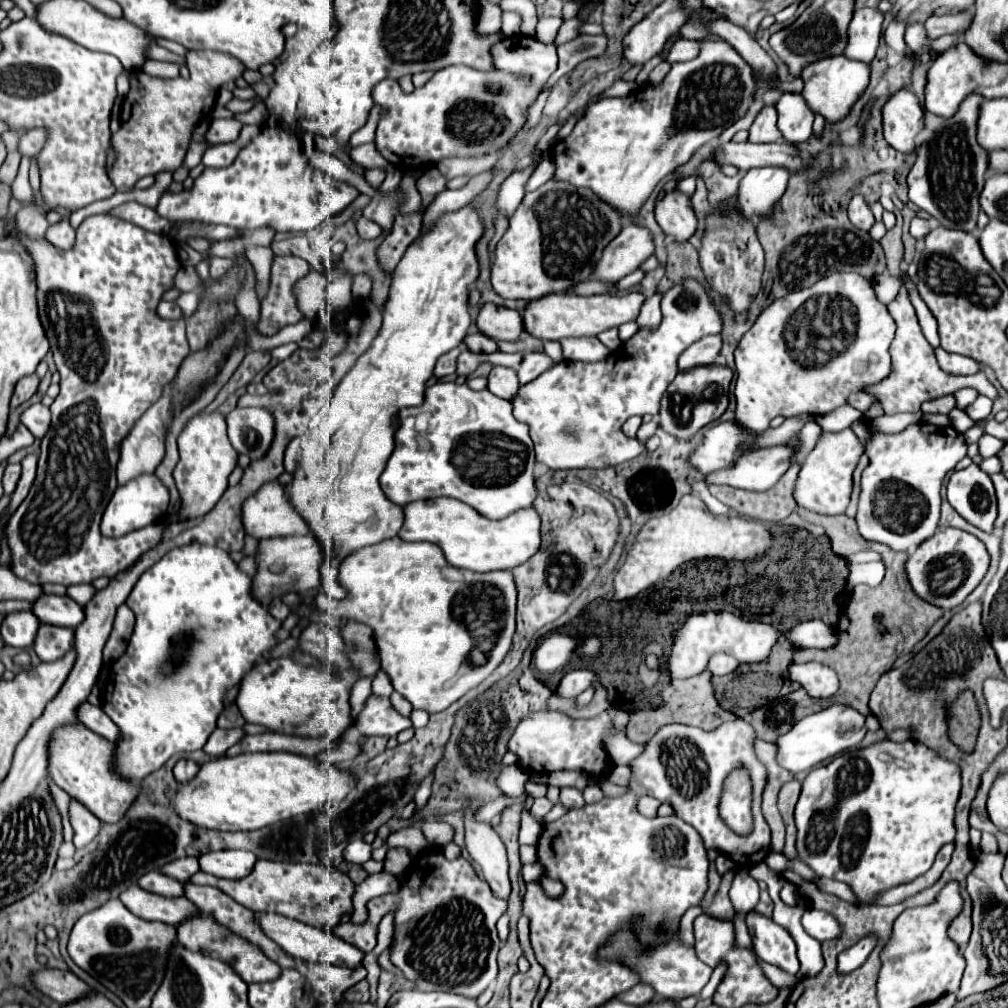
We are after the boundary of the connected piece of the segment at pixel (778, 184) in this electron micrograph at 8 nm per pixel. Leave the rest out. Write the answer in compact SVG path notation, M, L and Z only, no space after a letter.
M759 167L745 173L737 205L745 219L769 215L777 197L785 193L789 171L783 167Z

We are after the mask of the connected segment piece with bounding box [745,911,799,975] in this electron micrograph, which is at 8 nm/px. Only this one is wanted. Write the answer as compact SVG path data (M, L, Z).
M749 911L749 915L745 915L745 925L749 929L755 955L765 963L777 965L795 975L799 971L799 959L791 935L763 913Z

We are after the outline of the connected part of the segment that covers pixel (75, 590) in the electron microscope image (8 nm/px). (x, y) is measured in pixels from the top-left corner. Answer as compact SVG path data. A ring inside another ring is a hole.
M71 585L71 587L67 587L67 595L71 599L75 599L77 603L81 603L81 607L85 603L89 603L89 599L91 599L93 593L95 593L93 585Z

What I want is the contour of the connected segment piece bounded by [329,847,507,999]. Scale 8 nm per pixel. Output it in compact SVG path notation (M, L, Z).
M431 847L429 851L415 857L409 865L409 879L397 893L389 893L385 897L375 897L367 903L369 919L363 925L353 925L351 921L339 923L329 929L333 937L345 939L353 947L369 953L377 941L377 923L389 911L395 913L395 935L391 947L391 963L411 981L417 983L421 991L453 991L457 995L475 999L479 997L487 985L497 977L497 953L499 953L499 937L497 937L497 919L507 911L507 903L497 899L485 879L479 879L475 869L463 857L455 861L447 861L441 853L441 847Z

